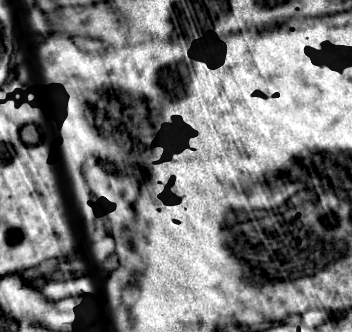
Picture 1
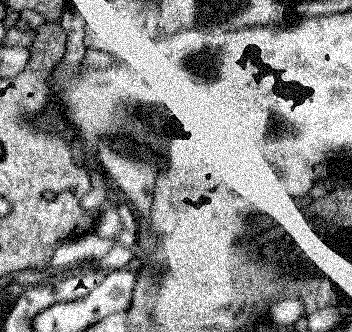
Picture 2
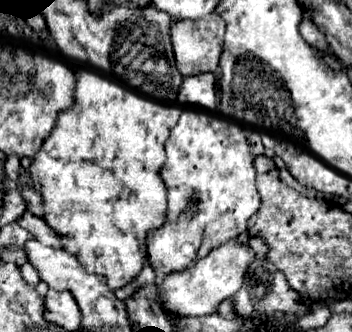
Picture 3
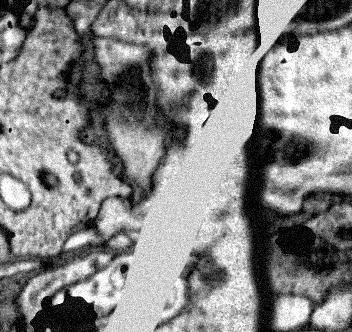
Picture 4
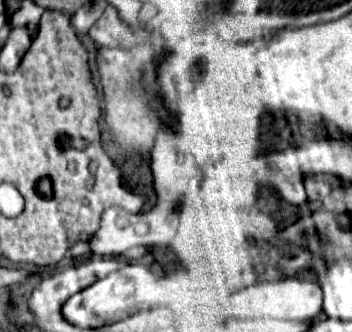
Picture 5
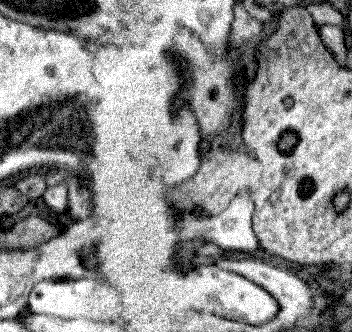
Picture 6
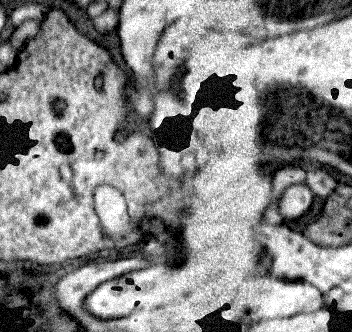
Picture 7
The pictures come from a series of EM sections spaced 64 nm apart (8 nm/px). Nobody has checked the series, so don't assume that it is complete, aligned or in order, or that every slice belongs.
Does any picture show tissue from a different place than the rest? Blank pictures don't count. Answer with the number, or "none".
3

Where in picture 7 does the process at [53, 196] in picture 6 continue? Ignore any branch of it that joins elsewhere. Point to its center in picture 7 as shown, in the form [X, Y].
[294, 204]

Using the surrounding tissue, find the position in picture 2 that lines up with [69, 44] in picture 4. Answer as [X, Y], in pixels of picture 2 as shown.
[63, 60]

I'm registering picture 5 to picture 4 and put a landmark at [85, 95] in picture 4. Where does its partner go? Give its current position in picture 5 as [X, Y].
[85, 103]

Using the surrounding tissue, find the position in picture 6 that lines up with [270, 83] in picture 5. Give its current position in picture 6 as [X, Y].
[81, 83]

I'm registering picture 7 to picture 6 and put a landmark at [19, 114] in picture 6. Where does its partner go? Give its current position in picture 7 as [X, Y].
[332, 114]

